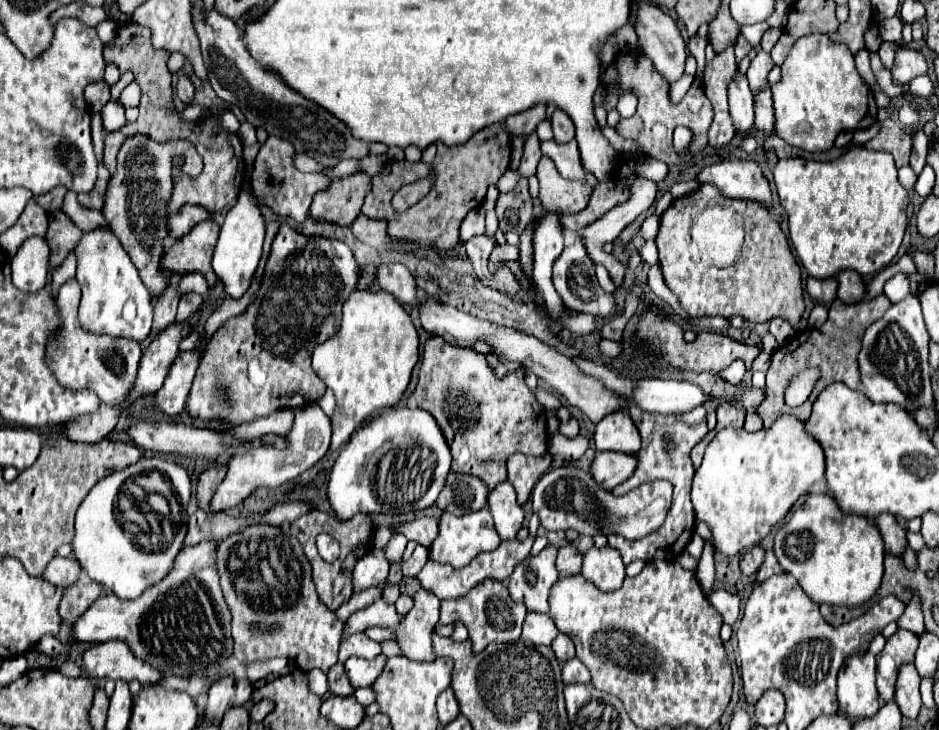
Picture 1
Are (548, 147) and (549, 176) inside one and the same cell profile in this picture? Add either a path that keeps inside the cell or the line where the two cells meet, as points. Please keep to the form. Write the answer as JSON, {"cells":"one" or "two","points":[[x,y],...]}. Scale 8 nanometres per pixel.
{"cells":"two","points":[[542,155],[550,157],[555,162],[557,171],[559,171],[559,173],[565,179],[573,181],[584,181],[587,182],[592,188]]}

